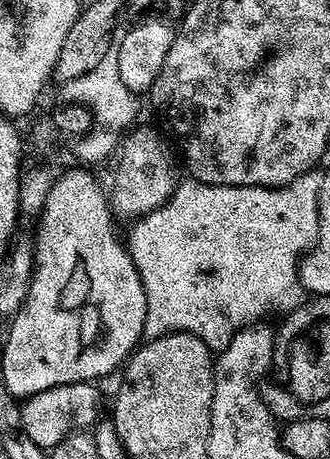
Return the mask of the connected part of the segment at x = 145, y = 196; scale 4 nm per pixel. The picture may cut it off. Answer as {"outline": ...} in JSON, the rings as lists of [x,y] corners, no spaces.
{"outline":[[[141,126],[131,129],[123,137],[114,186],[110,188],[111,211],[117,217],[124,216],[129,220],[142,217],[162,206],[178,183],[174,170],[175,155],[169,139],[152,128]]]}

